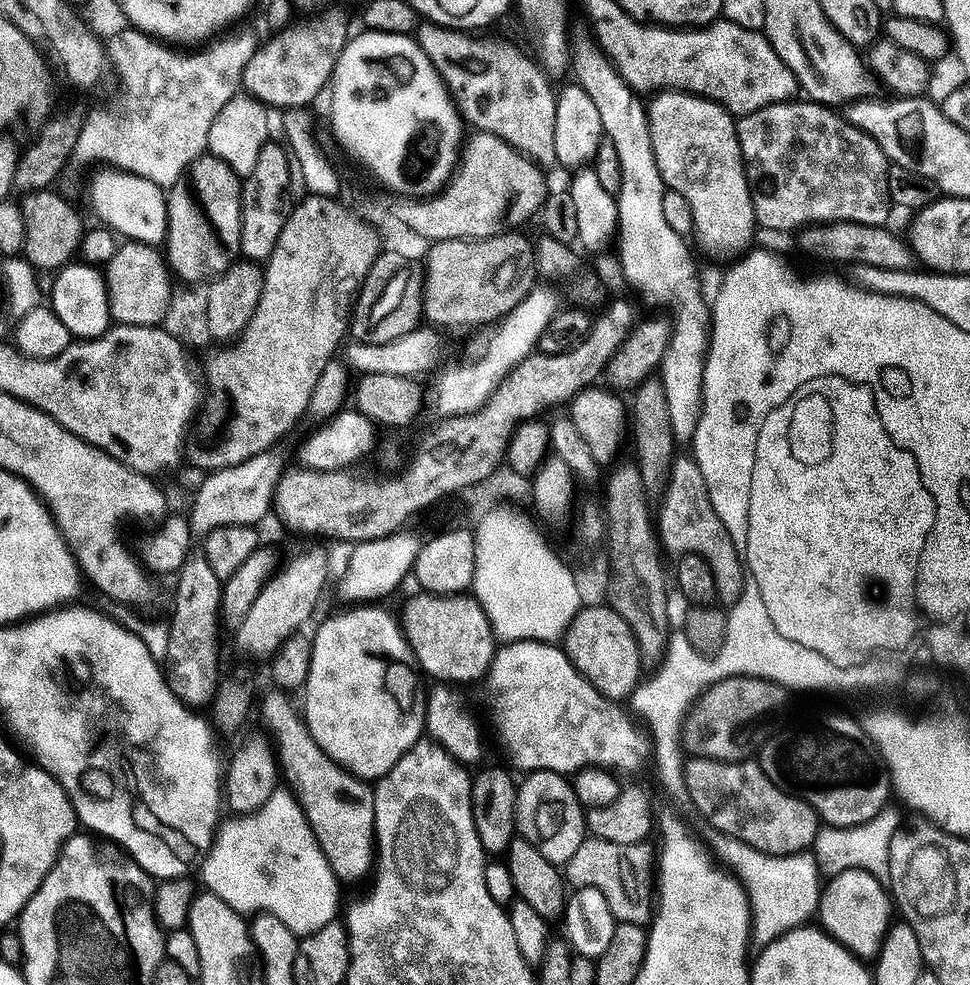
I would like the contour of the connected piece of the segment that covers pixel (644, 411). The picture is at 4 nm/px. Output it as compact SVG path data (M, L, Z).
M651 376L638 387L633 395L633 404L630 410L630 434L634 436L636 448L635 461L644 480L644 486L649 497L663 497L668 488L669 476L675 464L678 441L673 434L673 426L670 422L670 408L667 405L666 390L662 386L659 377Z

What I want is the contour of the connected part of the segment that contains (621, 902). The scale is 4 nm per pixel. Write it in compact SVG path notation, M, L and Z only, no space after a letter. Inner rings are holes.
M589 838L566 866L567 883L573 889L598 890L610 902L610 910L619 923L647 925L654 916L654 869L658 864L657 853L652 853L650 845L645 842L618 846L618 842Z

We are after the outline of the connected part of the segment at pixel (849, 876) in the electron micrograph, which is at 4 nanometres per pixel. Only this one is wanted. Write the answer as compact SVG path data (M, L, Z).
M846 870L823 885L818 924L846 950L865 962L875 961L894 923L894 901L885 881L866 870Z

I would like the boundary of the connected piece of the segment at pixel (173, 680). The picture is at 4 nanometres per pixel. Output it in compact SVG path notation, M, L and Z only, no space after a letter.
M192 556L178 574L176 600L172 624L168 626L169 668L166 668L168 684L175 696L188 707L202 710L214 700L220 672L220 632L222 633L221 612L223 607L223 581L210 566L207 557Z

